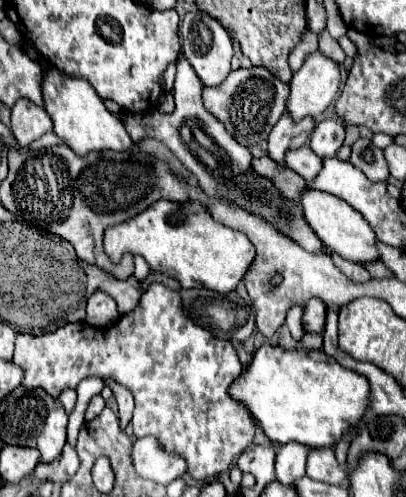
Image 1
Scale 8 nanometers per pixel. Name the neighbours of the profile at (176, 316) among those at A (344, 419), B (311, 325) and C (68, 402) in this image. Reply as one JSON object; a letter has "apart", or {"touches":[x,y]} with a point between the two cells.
{"A":{"touches":[240,400]},"B":"apart","C":{"touches":[65,389]}}

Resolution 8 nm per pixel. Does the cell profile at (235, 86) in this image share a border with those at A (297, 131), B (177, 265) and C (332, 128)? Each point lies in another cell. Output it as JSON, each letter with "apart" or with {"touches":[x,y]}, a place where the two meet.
{"A":{"touches":[274,125]},"B":"apart","C":"apart"}

